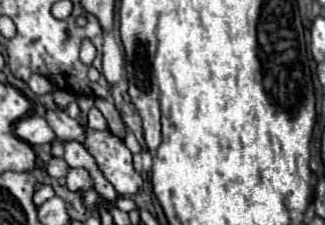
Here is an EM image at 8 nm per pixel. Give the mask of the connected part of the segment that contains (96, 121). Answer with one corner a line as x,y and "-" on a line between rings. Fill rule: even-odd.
93,107
91,111
89,111
89,115
87,115
87,125
89,125
89,129
95,129
95,131
97,131
97,129
99,129
99,131
109,131
105,117
103,117
95,107
-
91,111
95,111
95,113
91,113

